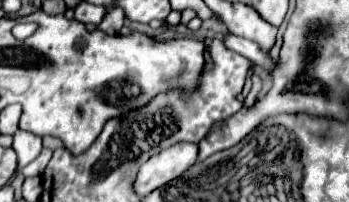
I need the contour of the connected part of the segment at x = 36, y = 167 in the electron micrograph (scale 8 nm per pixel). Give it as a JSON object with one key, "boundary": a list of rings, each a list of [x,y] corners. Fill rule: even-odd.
{"boundary":[[[44,148],[34,162],[30,162],[26,168],[18,168],[18,172],[22,172],[24,176],[42,176],[50,158],[52,158],[52,152],[48,148]]]}

